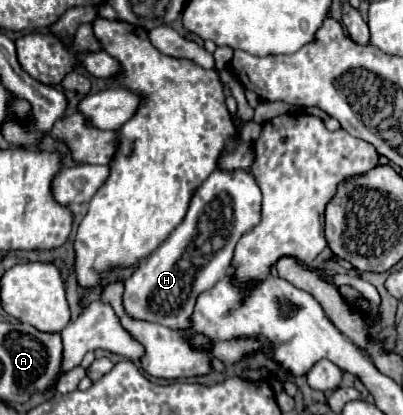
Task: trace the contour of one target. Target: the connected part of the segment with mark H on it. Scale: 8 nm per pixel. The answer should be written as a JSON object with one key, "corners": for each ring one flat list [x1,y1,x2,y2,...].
{"corners":[[214,170,196,190,184,222,124,280,122,308,134,320,190,330,196,298,210,290,232,262,236,242,260,222,262,194,252,174,244,170]]}

